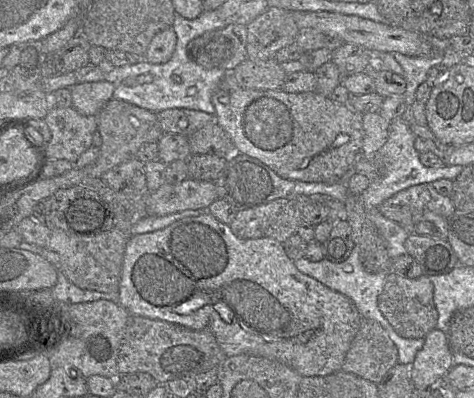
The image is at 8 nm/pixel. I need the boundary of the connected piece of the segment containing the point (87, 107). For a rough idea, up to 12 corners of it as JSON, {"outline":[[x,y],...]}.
{"outline":[[107,80],[70,87],[72,106],[97,116],[112,99]]}

